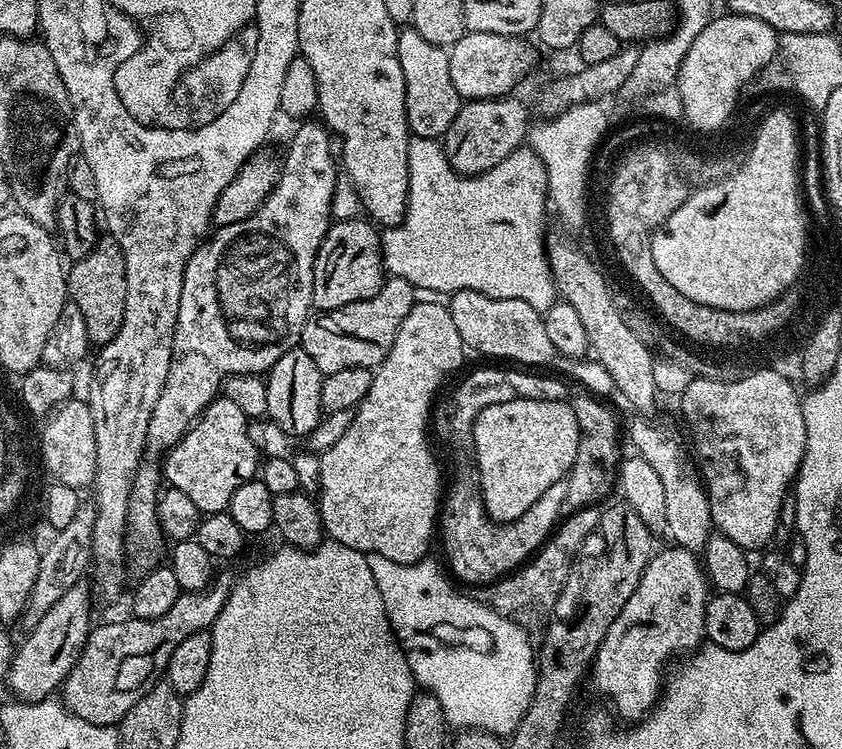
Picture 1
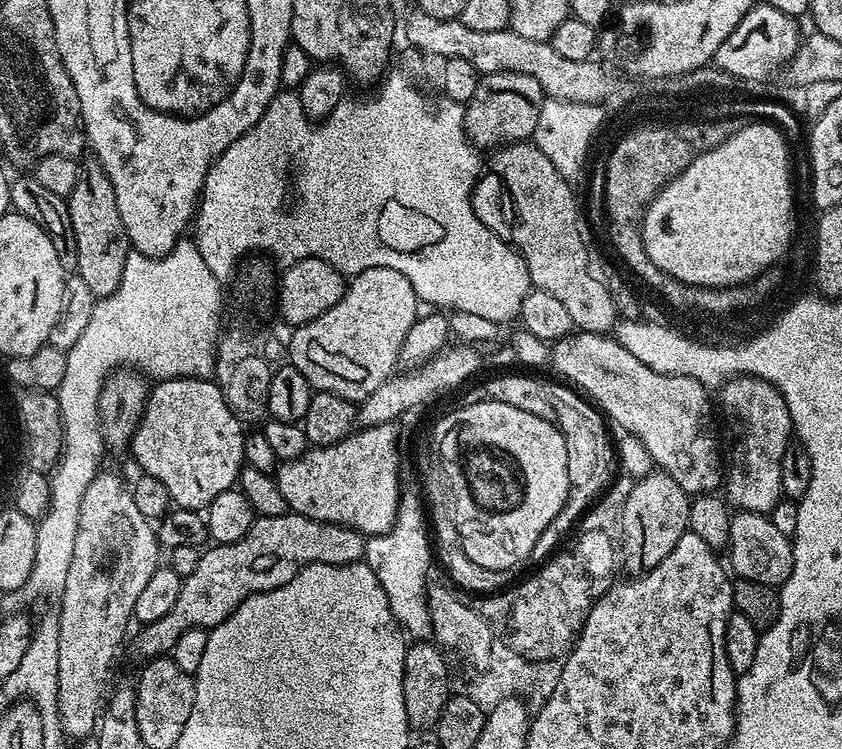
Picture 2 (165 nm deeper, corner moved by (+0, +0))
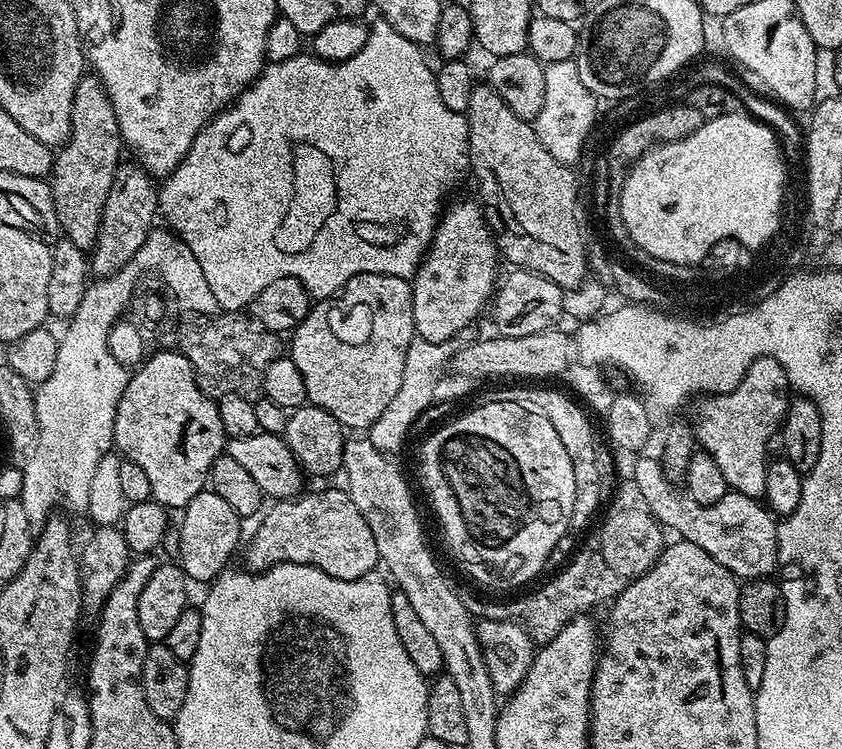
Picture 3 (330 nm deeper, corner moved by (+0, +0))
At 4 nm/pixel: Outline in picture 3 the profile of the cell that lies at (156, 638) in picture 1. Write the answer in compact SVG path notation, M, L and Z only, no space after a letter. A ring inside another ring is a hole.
M328 488L325 492L311 492L311 490L305 491L303 494L286 500L277 500L271 505L273 508L269 510L268 513L265 511L264 524L260 524L256 528L256 533L252 536L252 541L247 544L243 549L244 560L249 569L253 572L265 572L268 568L273 568L275 564L313 564L318 570L322 570L326 574L330 574L330 578L342 578L343 580L357 580L363 576L375 573L377 571L378 565L381 563L380 556L378 552L377 543L374 542L374 536L370 532L370 526L366 524L366 519L359 512L357 506L351 500L347 491L341 490L339 492L336 488Z

